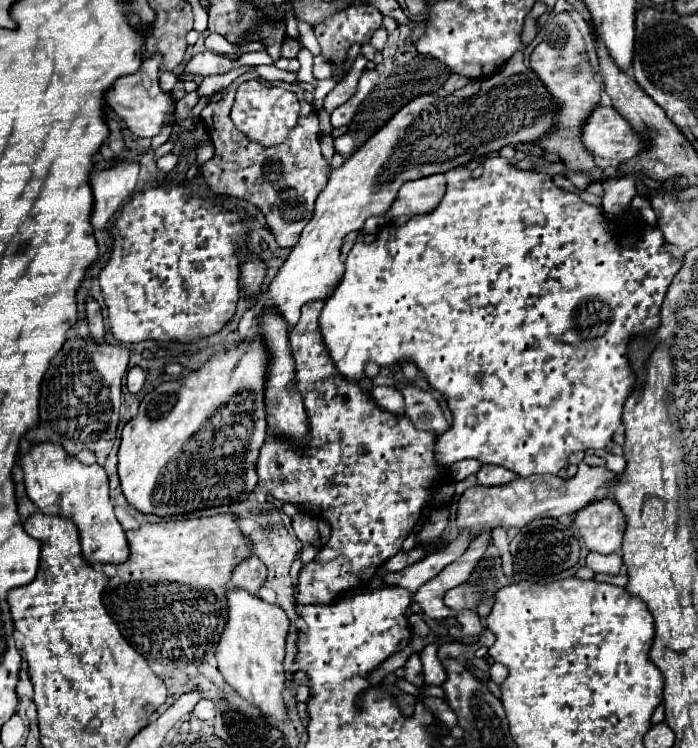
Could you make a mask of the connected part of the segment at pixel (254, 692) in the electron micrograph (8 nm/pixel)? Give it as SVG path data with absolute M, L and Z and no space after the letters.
M228 589L228 619L216 647L218 669L224 679L250 703L260 707L266 717L284 719L284 647L288 635L288 617L278 605L270 605L244 589Z

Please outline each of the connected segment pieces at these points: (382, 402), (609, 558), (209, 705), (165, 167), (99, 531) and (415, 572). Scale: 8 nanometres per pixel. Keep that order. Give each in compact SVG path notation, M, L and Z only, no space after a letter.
M374 387L372 397L380 409L390 411L394 415L404 413L404 397L396 387Z
M588 553L588 557L586 557L586 567L590 567L594 573L618 575L624 565L622 565L622 555L620 555L620 553L610 553L610 555Z
M200 699L198 705L194 707L194 715L196 715L198 719L202 719L202 721L206 721L206 719L214 719L216 717L215 703L208 701L208 699Z
M166 153L166 155L162 155L156 163L158 163L158 169L160 169L160 171L168 173L168 171L172 171L172 169L176 167L176 163L178 163L178 155L176 155L176 153Z
M32 445L32 449L20 457L20 467L24 471L26 493L34 505L42 513L62 515L74 521L80 531L82 555L88 563L124 563L128 559L130 549L126 535L114 517L114 507L108 497L108 477L98 463L90 467L82 465L76 457L64 453L60 445Z
M460 533L448 547L444 547L438 553L432 553L430 557L426 557L424 561L418 561L410 567L406 567L400 573L388 573L384 577L384 583L390 587L404 587L410 593L416 593L424 583L428 583L430 579L434 579L446 565L454 563L470 545L470 537L468 533Z

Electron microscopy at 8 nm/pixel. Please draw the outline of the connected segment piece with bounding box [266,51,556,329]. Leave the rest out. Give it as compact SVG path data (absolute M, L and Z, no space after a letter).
M518 51L510 57L510 61L500 69L500 73L482 79L480 91L456 105L456 97L436 97L434 95L420 95L408 105L404 105L380 131L376 131L354 155L350 155L342 167L332 169L328 177L328 185L316 199L316 209L310 219L310 223L304 227L298 243L290 251L288 259L272 279L268 293L266 293L266 307L274 307L284 321L288 323L288 329L296 325L300 319L300 309L304 303L314 299L328 299L336 285L340 283L344 275L344 263L340 261L340 249L342 241L350 231L360 231L364 227L364 221L372 215L384 215L390 205L394 203L398 189L406 181L414 181L418 177L428 177L436 173L446 173L450 169L456 169L458 165L476 159L490 151L500 151L504 145L516 145L526 141L540 139L546 129L556 119L556 107L552 105L552 97L544 89L544 83L536 77L536 73L526 67L524 53Z

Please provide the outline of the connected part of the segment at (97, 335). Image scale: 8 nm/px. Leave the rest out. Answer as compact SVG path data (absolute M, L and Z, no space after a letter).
M86 297L86 319L94 341L104 341L104 317L102 307L94 297Z

